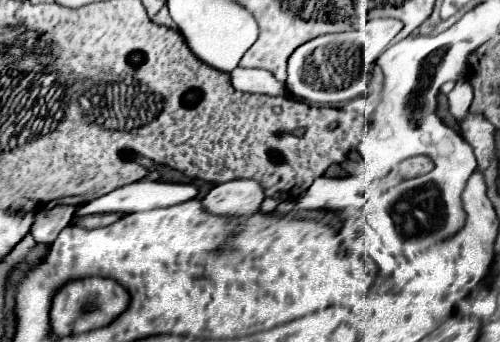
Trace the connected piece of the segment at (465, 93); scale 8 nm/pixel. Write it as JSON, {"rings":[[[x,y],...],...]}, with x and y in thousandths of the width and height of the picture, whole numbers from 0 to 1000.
{"rings":[[[934,228],[918,234],[914,251],[898,269],[898,310],[902,310],[902,333],[910,339],[914,363],[922,363],[930,351],[930,327],[938,322],[938,304],[946,292],[946,257],[934,240]]]}

